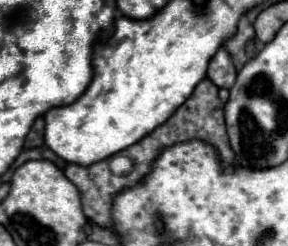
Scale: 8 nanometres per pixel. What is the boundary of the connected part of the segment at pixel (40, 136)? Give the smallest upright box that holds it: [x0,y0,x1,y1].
[24,117,44,147]

